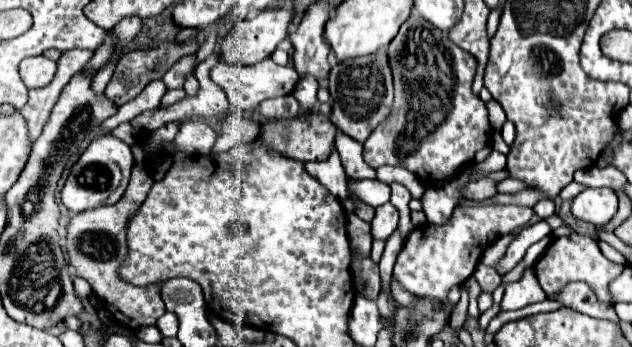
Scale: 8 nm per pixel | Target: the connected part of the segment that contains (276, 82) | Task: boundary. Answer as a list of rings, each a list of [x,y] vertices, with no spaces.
[[[266,58],[266,60],[252,64],[252,66],[236,66],[236,64],[222,62],[212,68],[210,78],[214,84],[218,84],[226,92],[232,108],[238,108],[244,112],[254,110],[266,98],[278,98],[278,96],[292,94],[298,80],[300,80],[298,72],[292,66],[278,66],[272,58]]]

